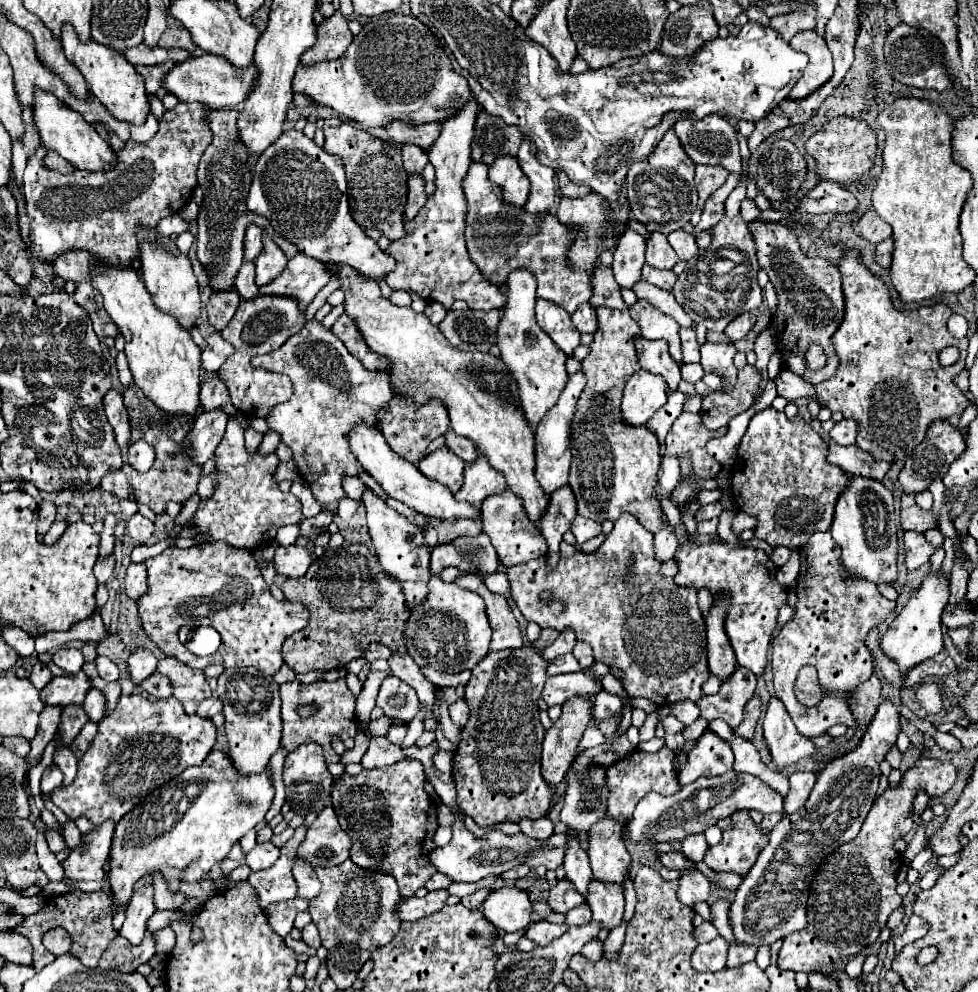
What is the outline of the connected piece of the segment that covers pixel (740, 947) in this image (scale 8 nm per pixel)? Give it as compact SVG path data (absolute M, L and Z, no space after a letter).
M732 944L728 948L728 964L726 966L740 966L744 962L750 962L756 958L756 948L754 946L744 946L744 944Z

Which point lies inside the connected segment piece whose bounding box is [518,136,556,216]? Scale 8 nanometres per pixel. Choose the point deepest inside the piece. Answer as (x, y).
(543, 193)

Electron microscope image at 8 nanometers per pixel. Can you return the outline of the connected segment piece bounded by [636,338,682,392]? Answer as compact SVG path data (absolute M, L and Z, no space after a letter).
M638 338L636 348L638 348L642 368L650 370L652 374L662 376L668 384L668 390L676 392L682 376L680 376L680 366L672 360L672 356L668 352L668 344L664 340Z

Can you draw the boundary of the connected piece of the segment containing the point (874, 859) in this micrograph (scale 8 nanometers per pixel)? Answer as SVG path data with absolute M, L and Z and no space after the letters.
M928 756L920 758L914 768L910 768L904 776L898 788L886 788L880 798L876 798L872 810L868 812L868 818L860 830L860 834L854 838L854 842L848 842L836 850L828 860L820 864L820 868L814 874L814 880L810 884L810 896L808 896L808 926L796 934L788 934L784 938L784 944L778 952L778 966L782 970L794 970L794 972L814 972L820 970L826 964L834 964L838 958L854 958L862 948L874 944L882 932L882 928L888 922L888 916L902 904L902 898L896 892L896 872L902 864L902 856L894 850L894 842L898 838L904 838L912 830L912 802L916 798L918 788L924 788L928 796L940 796L956 782L956 770L950 762L938 762Z

